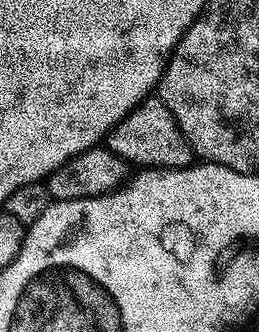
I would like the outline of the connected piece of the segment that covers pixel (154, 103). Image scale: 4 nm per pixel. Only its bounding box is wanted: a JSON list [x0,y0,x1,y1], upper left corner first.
[104,97,192,169]

